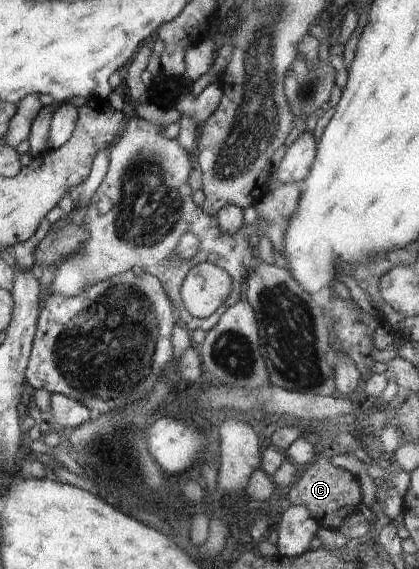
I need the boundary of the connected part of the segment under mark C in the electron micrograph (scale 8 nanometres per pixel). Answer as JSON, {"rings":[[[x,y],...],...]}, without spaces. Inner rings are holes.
{"rings":[[[316,459],[300,471],[297,481],[290,487],[291,505],[304,505],[320,527],[338,530],[346,517],[356,514],[362,502],[362,488],[357,477],[351,472],[333,466],[329,459]]]}

